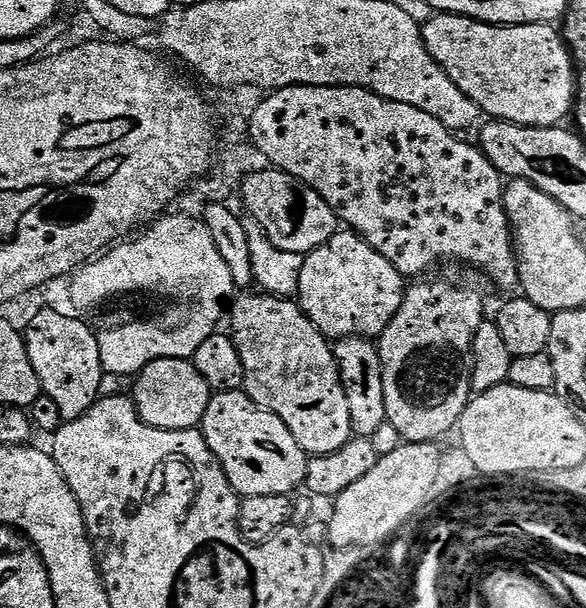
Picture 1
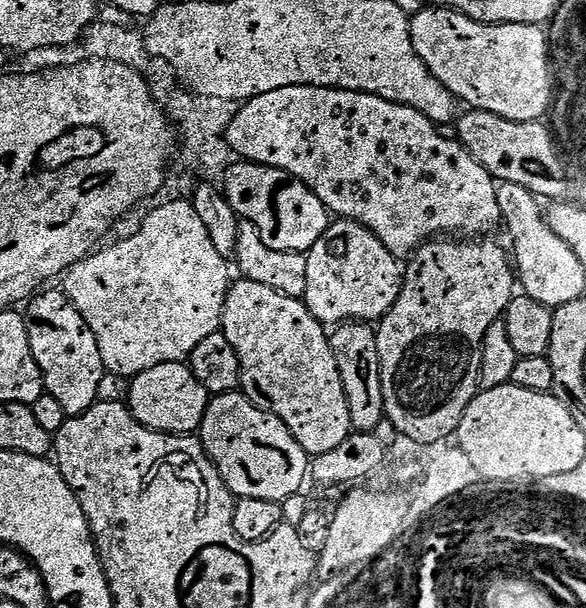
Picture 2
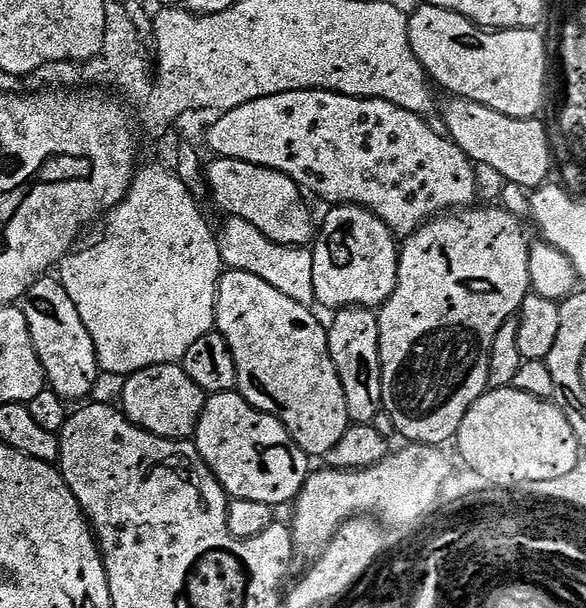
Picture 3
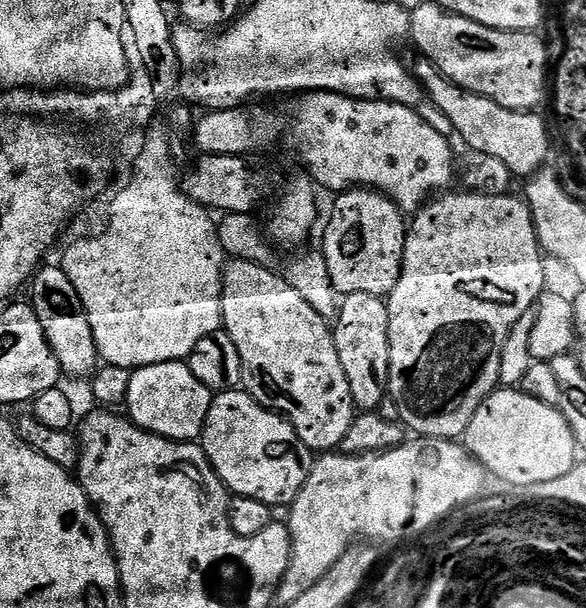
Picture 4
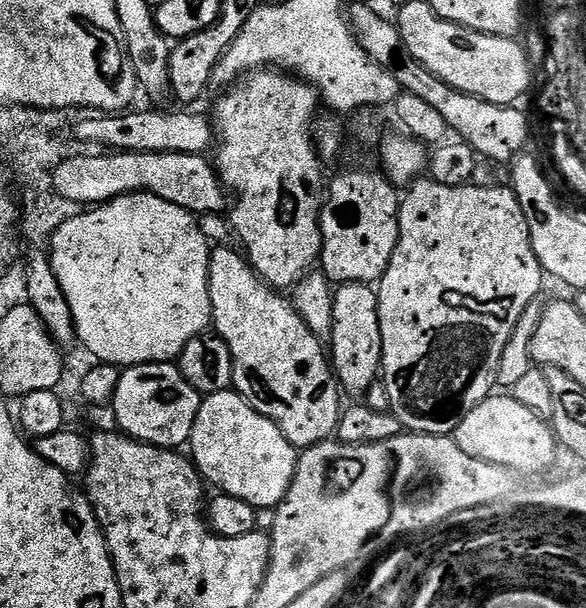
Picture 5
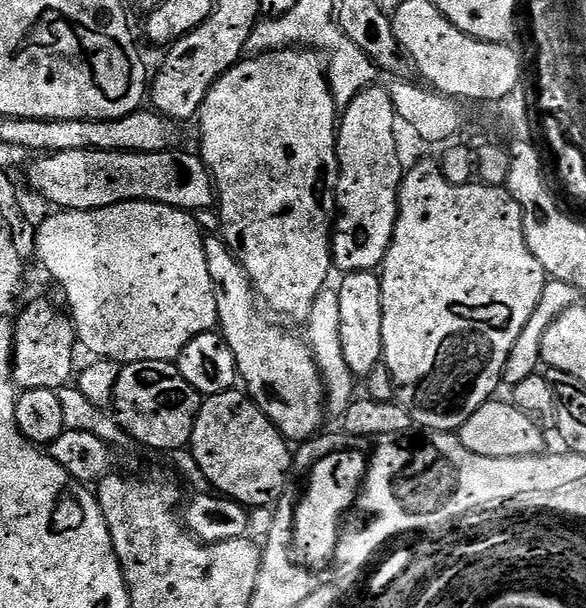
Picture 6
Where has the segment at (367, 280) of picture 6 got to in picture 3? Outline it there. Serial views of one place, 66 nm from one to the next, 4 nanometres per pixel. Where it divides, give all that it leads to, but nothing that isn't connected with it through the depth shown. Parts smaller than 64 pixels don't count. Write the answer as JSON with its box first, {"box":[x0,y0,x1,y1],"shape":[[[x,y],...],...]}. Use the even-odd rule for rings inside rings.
{"box":[327,308,386,424],"shape":[[[342,308],[327,325],[330,356],[337,367],[338,377],[341,378],[342,390],[345,391],[346,406],[349,408],[349,418],[352,424],[371,424],[377,418],[380,407],[386,404],[386,389],[382,362],[380,361],[380,318],[370,308]]]}

